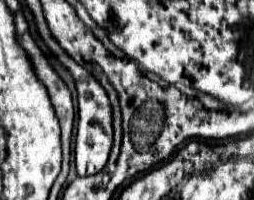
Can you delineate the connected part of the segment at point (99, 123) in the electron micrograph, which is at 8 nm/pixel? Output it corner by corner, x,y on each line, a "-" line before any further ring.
36,22
36,30
40,34
40,38
44,40
44,44
50,48
52,56
72,74
74,82
76,82
76,90
78,90
78,128
76,128
76,148
74,148
74,164
76,164
76,172
78,176
92,176
96,172
100,172
106,162
108,162
108,154
110,154
110,146
112,146
112,114
110,114
110,102
108,102
108,94
104,92
104,88
98,84
98,80
86,72
80,64
76,64
58,44
56,40
50,36
46,22

